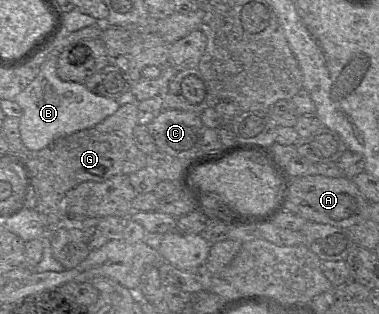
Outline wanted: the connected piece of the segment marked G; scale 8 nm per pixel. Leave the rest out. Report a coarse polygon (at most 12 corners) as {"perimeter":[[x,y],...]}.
{"perimeter":[[137,103],[21,152],[38,195],[146,167]]}

